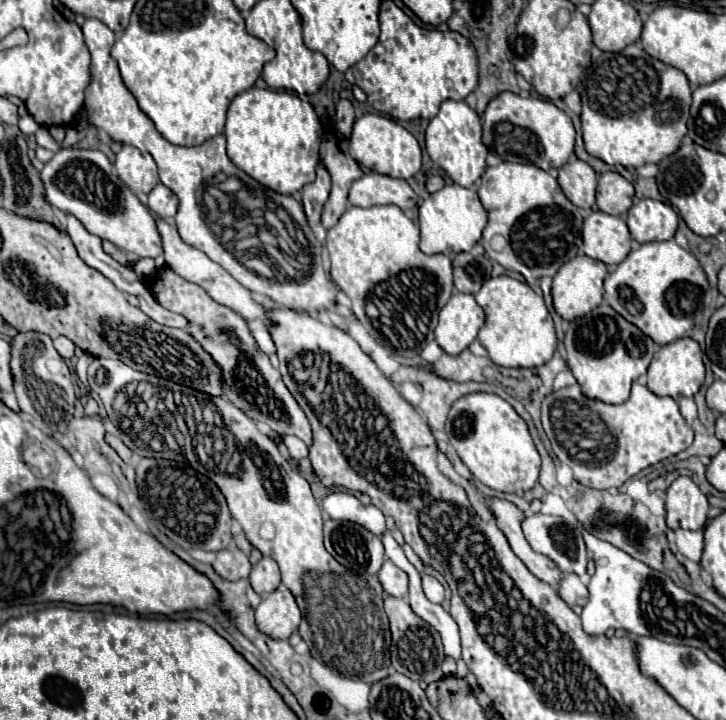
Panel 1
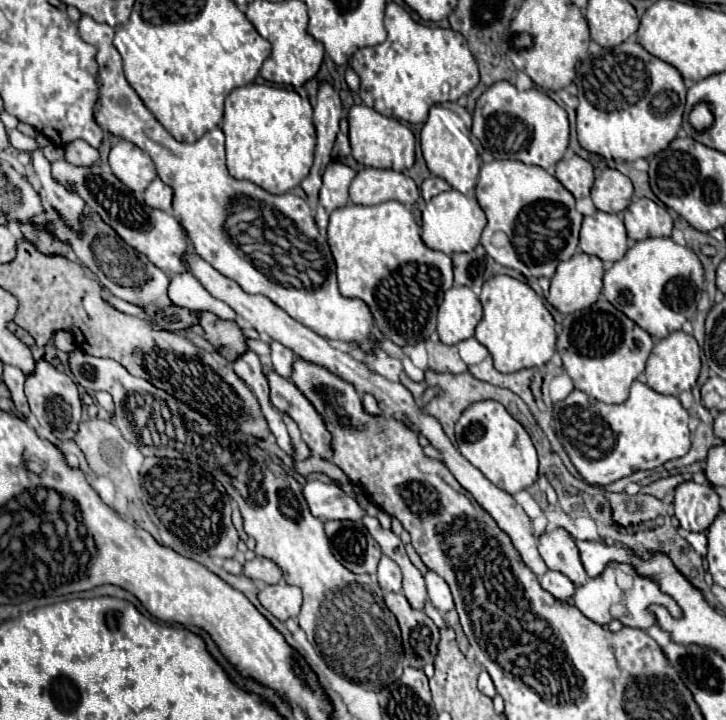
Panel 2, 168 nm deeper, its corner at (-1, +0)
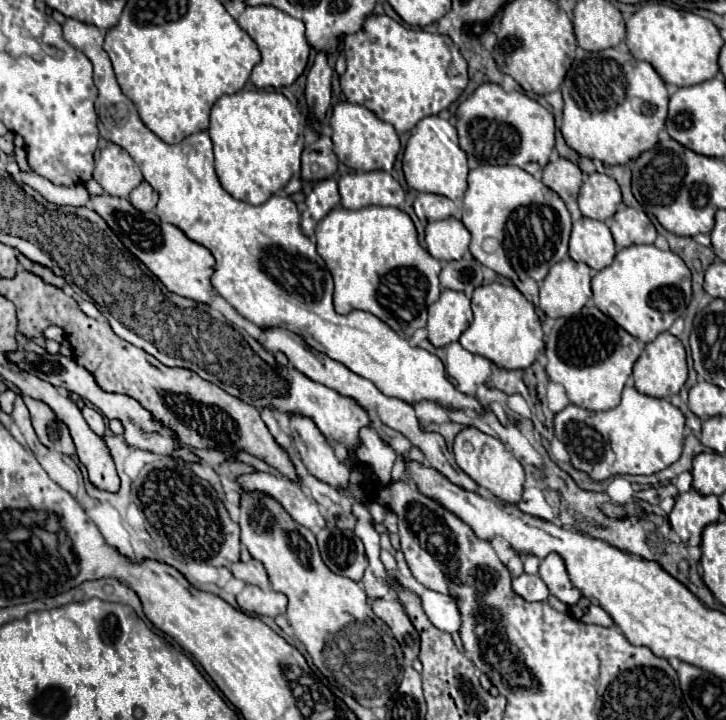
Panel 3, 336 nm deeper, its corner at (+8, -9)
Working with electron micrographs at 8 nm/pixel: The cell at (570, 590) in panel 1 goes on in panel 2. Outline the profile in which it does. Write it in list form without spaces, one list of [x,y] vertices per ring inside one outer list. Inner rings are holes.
[[[547,571],[543,577],[539,577],[539,583],[545,591],[561,601],[567,601],[575,593],[575,585],[559,571]]]

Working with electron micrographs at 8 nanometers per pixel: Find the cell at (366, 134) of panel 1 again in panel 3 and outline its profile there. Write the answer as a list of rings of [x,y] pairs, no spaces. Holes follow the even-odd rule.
[[[340,102],[332,108],[330,126],[334,130],[332,132],[334,152],[342,164],[346,164],[352,170],[364,170],[364,172],[372,172],[372,170],[390,172],[392,170],[396,156],[400,152],[400,138],[398,138],[396,130],[392,128],[392,124],[378,120],[364,106]]]

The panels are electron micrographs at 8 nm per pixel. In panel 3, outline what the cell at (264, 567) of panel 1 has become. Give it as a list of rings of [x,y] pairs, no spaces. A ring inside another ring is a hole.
[[[250,560],[250,562],[236,562],[230,566],[230,572],[246,582],[246,584],[254,584],[262,590],[268,590],[270,588],[270,580],[268,580],[268,574],[264,570],[264,566],[258,562],[258,560]]]

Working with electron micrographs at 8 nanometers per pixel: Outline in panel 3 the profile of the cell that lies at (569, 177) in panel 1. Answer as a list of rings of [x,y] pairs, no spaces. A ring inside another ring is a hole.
[[[558,158],[556,162],[546,164],[542,182],[552,188],[566,204],[576,202],[580,186],[582,186],[582,172],[576,164],[566,158]]]

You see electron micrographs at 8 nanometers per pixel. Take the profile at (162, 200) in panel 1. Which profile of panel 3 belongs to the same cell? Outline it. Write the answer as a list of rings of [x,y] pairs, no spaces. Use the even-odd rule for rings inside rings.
[[[142,182],[138,188],[132,190],[130,194],[130,204],[140,210],[140,212],[150,212],[156,208],[158,204],[158,192],[148,184],[148,182]]]

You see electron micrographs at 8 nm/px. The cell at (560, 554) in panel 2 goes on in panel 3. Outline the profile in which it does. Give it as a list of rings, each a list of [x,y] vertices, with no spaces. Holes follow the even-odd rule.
[[[550,554],[540,562],[540,576],[548,584],[550,592],[566,604],[576,604],[580,598],[580,590],[572,586],[568,572],[564,568],[564,560],[558,554]]]

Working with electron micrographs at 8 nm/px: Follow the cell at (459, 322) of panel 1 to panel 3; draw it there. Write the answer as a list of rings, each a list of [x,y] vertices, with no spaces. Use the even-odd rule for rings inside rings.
[[[442,290],[440,298],[428,306],[428,340],[436,348],[444,348],[456,342],[470,322],[470,300],[462,292]]]

